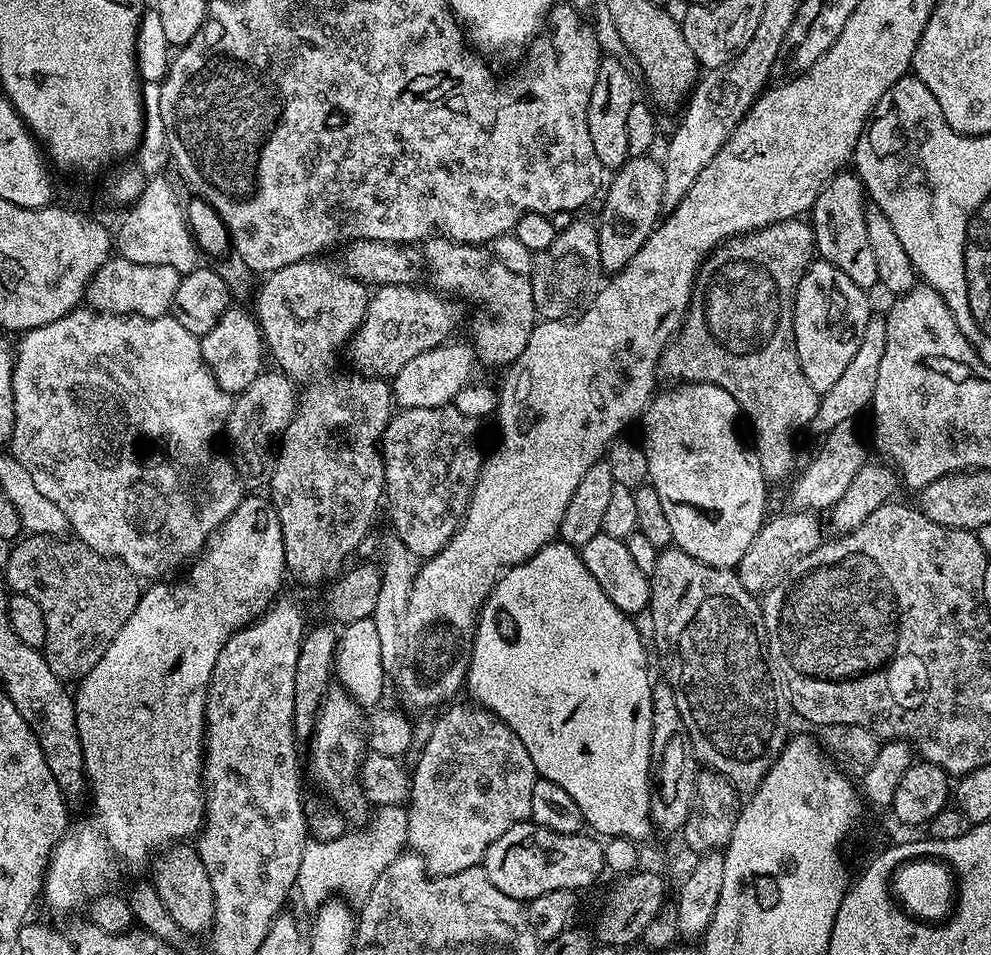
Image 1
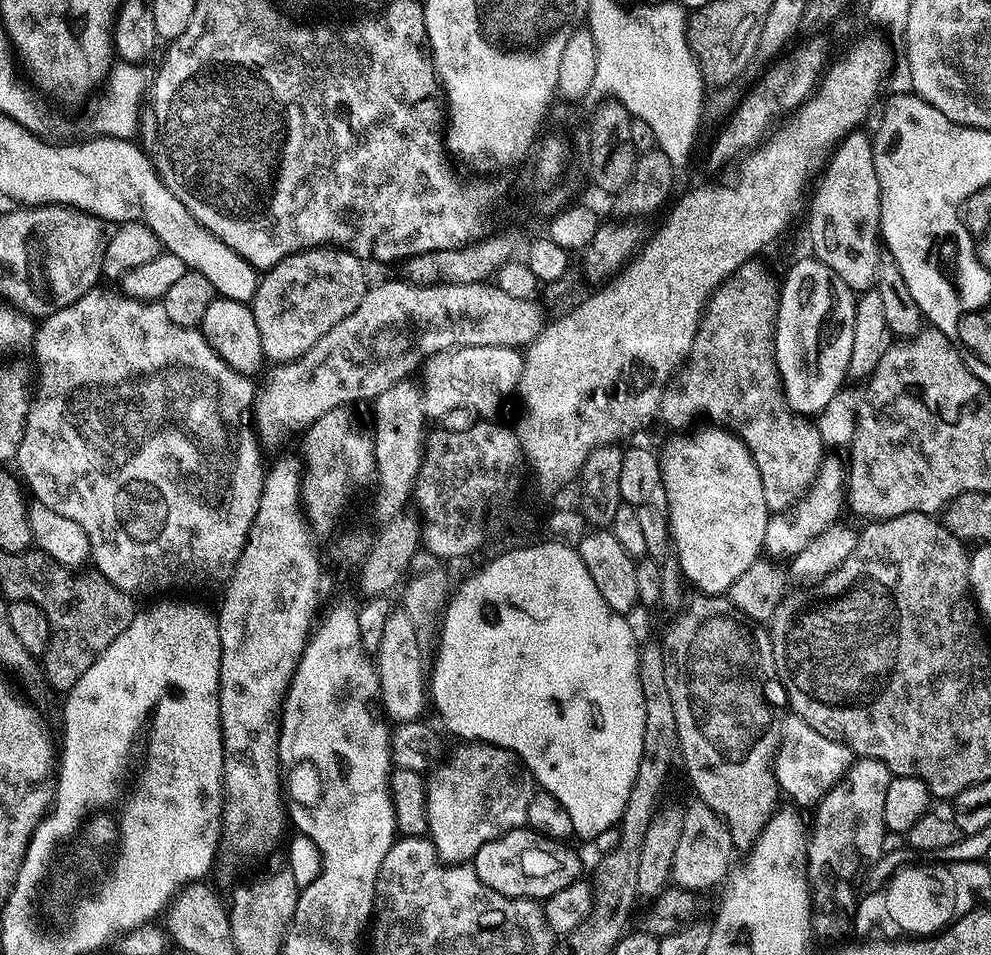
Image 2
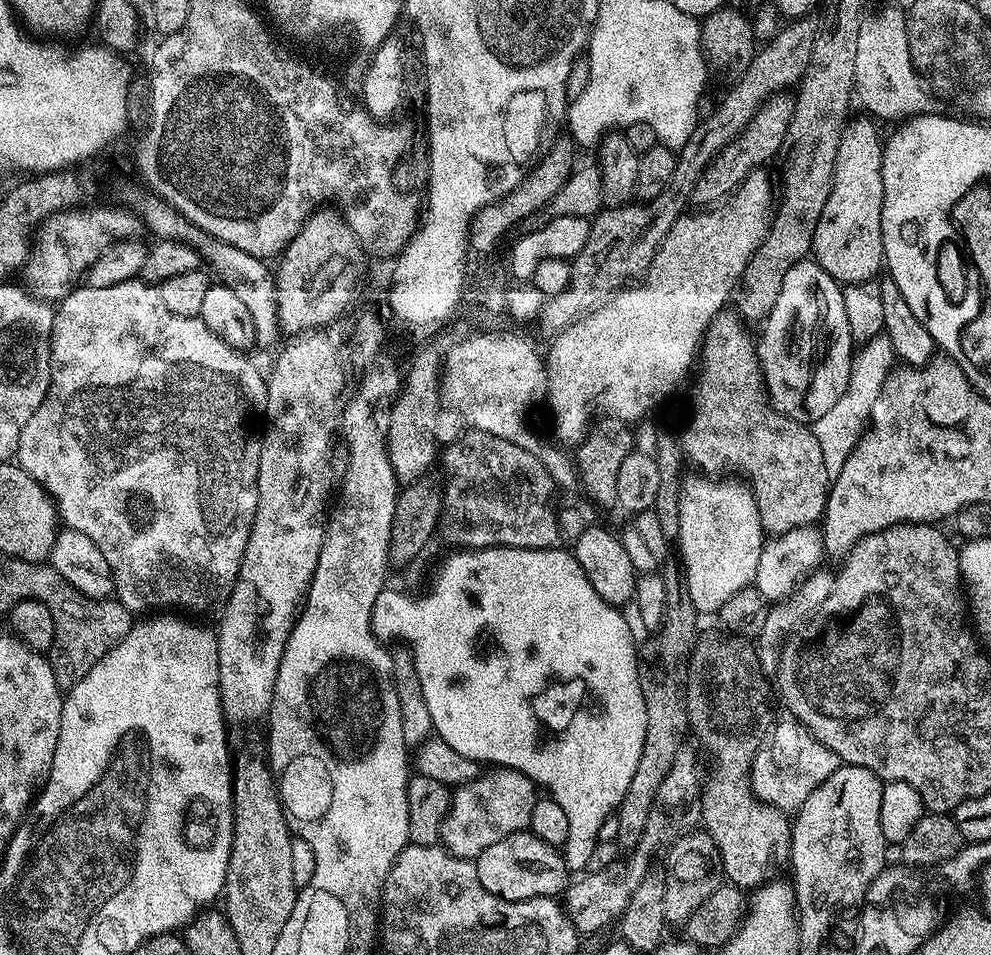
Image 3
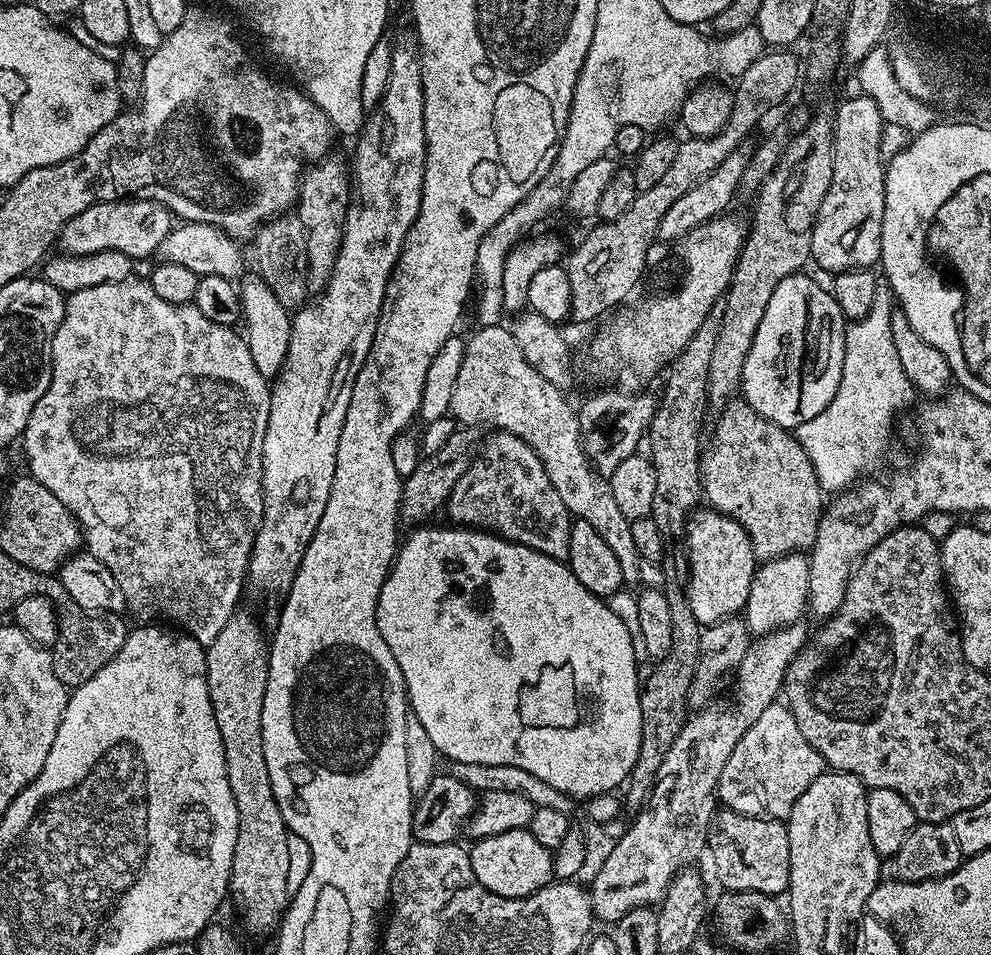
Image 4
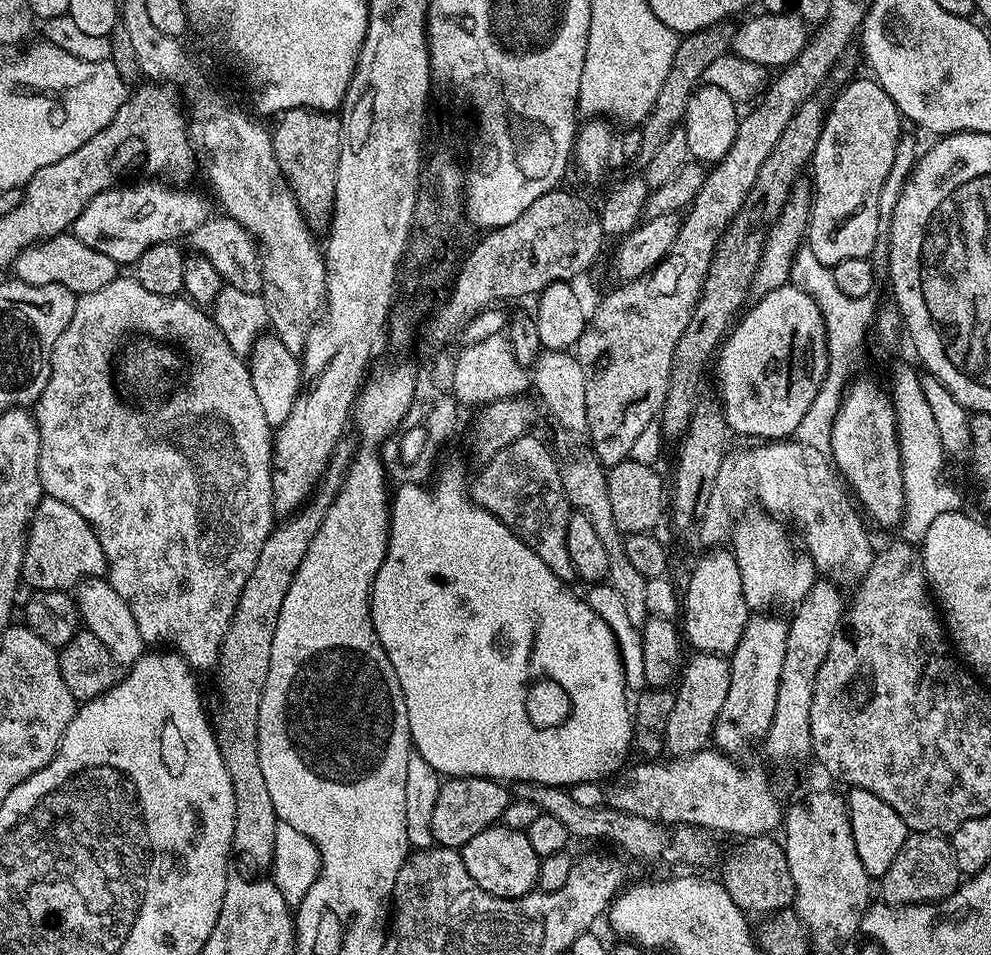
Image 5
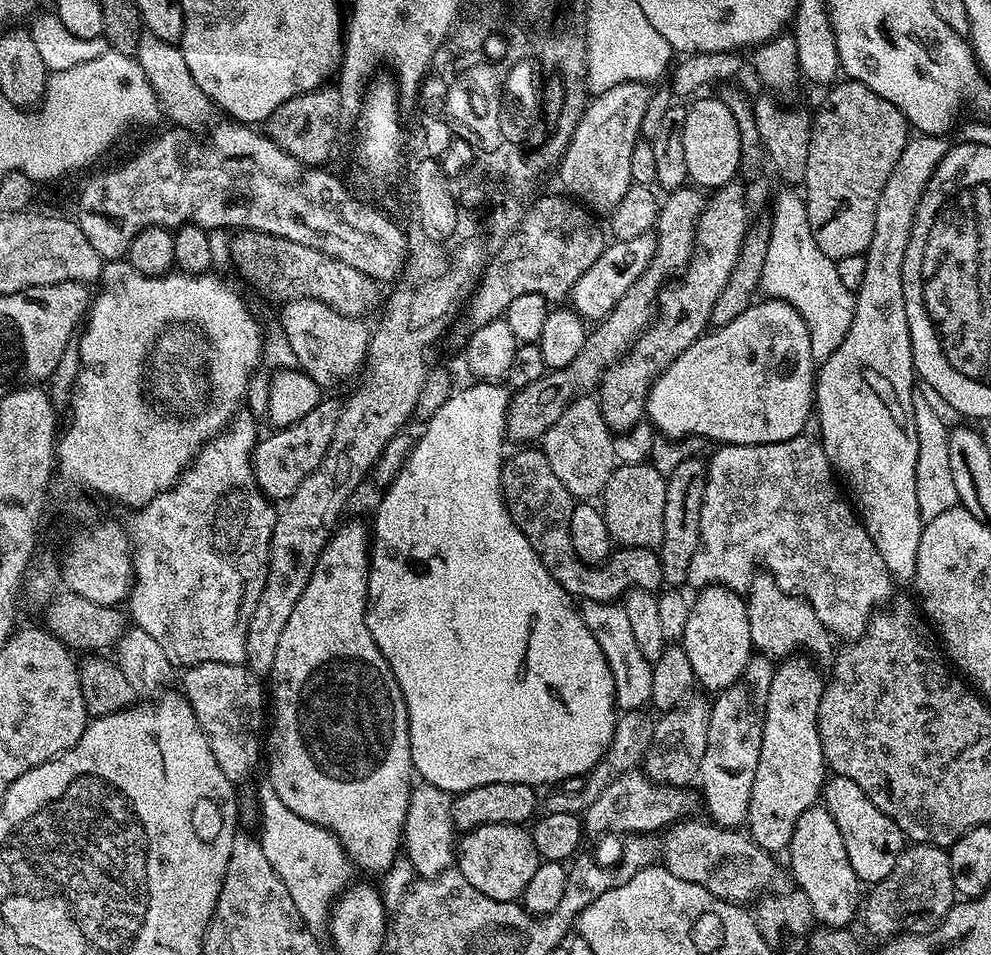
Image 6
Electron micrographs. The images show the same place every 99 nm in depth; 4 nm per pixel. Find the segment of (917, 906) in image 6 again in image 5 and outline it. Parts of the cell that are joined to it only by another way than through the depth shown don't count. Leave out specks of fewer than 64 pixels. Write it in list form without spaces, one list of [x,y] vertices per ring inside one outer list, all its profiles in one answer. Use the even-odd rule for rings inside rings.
[[[913,832],[902,842],[890,870],[879,877],[880,892],[885,904],[935,904],[954,894],[962,883],[962,873],[954,858],[949,837],[935,832]]]

